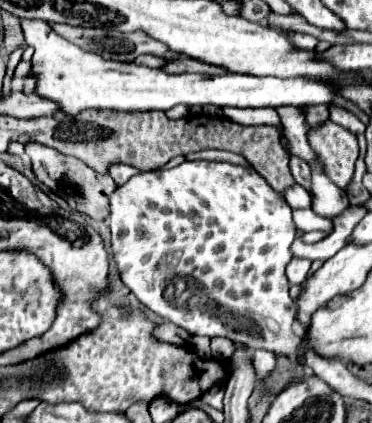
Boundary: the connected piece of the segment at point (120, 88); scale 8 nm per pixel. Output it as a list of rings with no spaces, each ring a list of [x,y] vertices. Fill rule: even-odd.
[[[32,20],[22,22],[26,44],[36,48],[32,58],[30,74],[36,78],[34,92],[46,100],[52,100],[58,104],[60,112],[66,116],[76,118],[84,110],[112,110],[112,112],[152,112],[152,110],[170,110],[178,104],[184,106],[234,106],[234,108],[278,108],[278,106],[314,106],[314,104],[328,104],[332,96],[332,88],[328,88],[324,82],[314,82],[310,78],[256,78],[248,74],[224,74],[224,76],[204,76],[204,74],[166,74],[156,68],[148,68],[136,62],[116,62],[106,60],[100,54],[92,54],[86,50],[80,50],[72,42],[60,38],[44,20]]]

